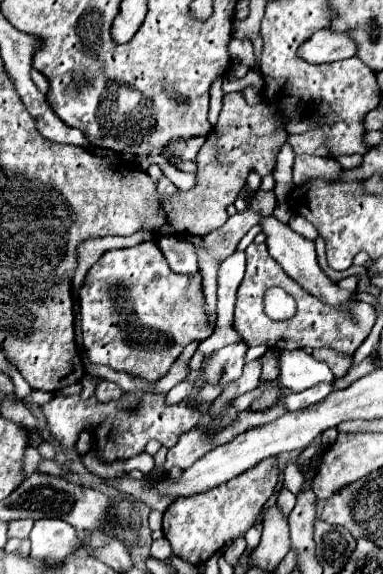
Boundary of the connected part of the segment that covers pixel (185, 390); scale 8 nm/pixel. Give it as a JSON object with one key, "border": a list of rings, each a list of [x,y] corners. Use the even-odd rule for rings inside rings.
{"border":[[[181,381],[179,385],[175,385],[175,387],[167,393],[167,403],[169,403],[169,405],[179,403],[179,401],[187,399],[193,391],[195,391],[195,385],[193,385],[193,383],[189,383],[189,381]]]}

